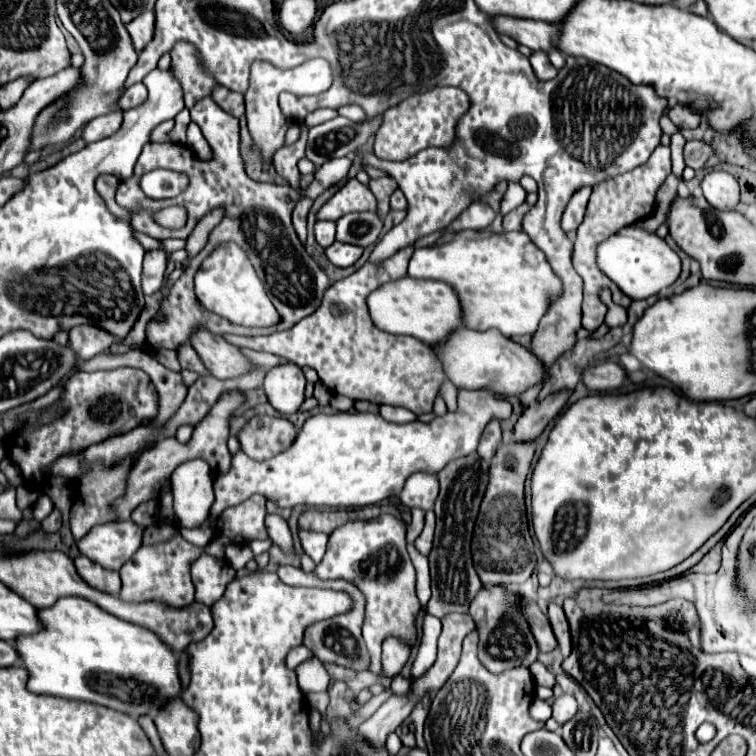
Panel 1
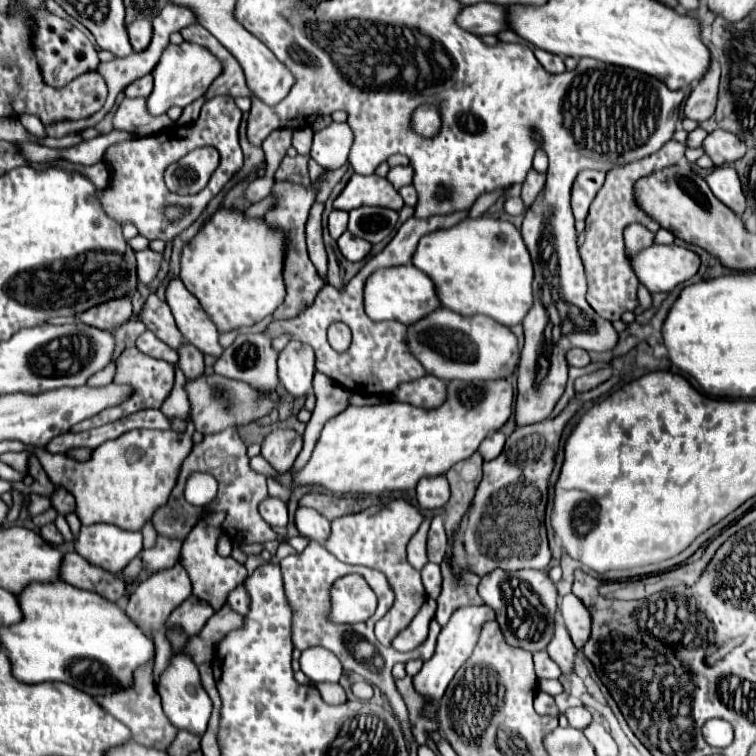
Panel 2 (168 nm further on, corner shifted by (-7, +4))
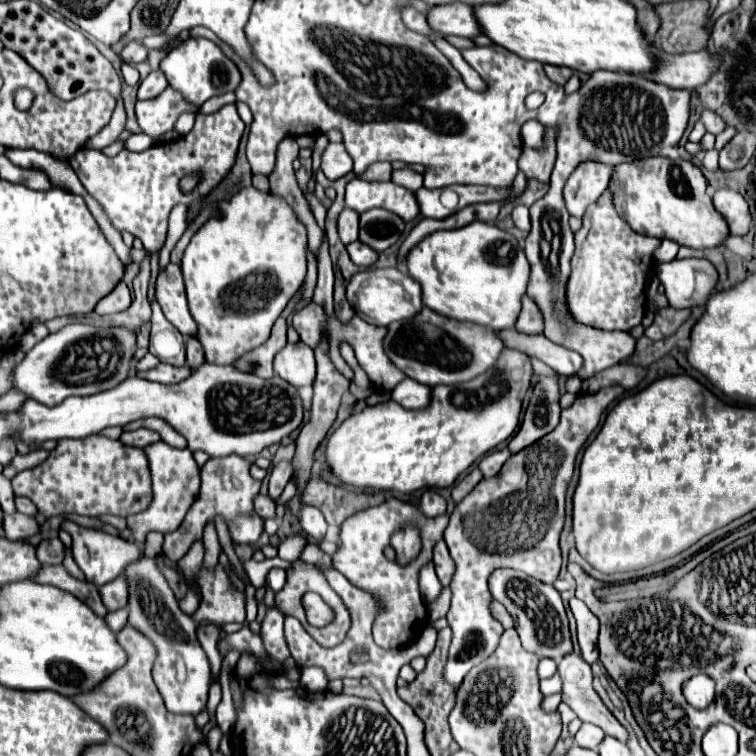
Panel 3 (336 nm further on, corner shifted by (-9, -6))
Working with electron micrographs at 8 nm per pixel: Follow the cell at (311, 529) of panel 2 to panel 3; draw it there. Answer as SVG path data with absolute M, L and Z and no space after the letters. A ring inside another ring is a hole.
M302 506L300 526L302 526L302 532L314 542L320 542L326 536L326 528L328 528L322 512L316 510L314 506Z

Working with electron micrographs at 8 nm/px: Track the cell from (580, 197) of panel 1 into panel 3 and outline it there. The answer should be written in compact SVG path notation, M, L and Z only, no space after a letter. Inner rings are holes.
M582 162L564 186L564 202L570 216L582 218L586 208L594 204L608 188L614 168L600 162Z

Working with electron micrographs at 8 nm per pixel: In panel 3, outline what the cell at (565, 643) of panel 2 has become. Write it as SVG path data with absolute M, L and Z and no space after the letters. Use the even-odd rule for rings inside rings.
M570 652L558 660L558 674L562 678L562 702L566 702L582 722L596 724L606 734L626 742L626 730L594 692L590 664L584 662L578 652Z

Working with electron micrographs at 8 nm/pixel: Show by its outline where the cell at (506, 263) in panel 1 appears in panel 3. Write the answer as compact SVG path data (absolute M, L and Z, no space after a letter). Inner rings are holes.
M472 222L464 228L430 234L406 258L408 274L422 286L422 302L448 318L484 324L492 330L514 328L526 286L530 264L518 240L494 224Z

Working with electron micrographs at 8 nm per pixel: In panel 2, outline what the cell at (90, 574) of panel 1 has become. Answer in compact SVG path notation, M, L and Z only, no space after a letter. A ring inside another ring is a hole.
M68 552L62 558L62 580L76 588L96 592L110 602L118 602L124 596L124 582L116 574L92 566L76 552Z

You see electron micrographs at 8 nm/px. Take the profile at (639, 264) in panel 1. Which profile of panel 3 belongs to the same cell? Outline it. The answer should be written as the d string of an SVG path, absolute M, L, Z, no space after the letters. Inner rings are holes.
M672 260L658 264L658 278L672 308L702 306L716 286L718 272L708 260Z

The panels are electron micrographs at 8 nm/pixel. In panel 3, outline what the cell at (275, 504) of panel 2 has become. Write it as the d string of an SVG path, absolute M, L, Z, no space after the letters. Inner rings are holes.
M256 496L256 512L260 514L260 518L268 520L268 518L276 518L276 502L270 496Z

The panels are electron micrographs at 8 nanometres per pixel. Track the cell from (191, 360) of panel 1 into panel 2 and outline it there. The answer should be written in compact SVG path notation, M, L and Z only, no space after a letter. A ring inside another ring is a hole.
M150 294L138 312L138 320L146 324L150 332L154 332L160 340L164 340L170 348L178 350L186 338L176 328L176 322L172 318L172 312L164 300L160 300L156 294Z

